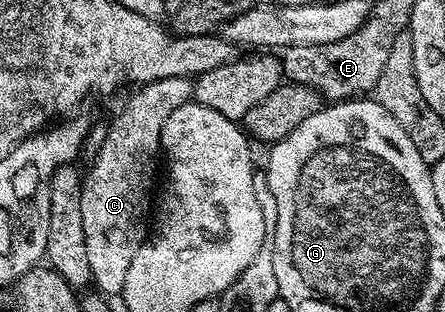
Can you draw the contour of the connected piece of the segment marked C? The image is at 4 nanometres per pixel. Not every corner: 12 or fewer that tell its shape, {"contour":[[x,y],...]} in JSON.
{"contour":[[188,78],[139,85],[80,192],[93,285],[121,295],[148,238],[164,120]]}

